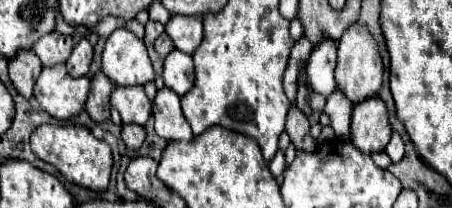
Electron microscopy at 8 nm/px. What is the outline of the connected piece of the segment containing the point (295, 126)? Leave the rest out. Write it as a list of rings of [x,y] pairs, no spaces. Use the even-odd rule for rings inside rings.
[[[297,106],[289,108],[287,114],[287,126],[285,132],[291,138],[291,144],[299,150],[299,152],[313,152],[317,148],[317,140],[311,138],[309,134],[309,120],[305,114],[301,114],[297,110]]]

